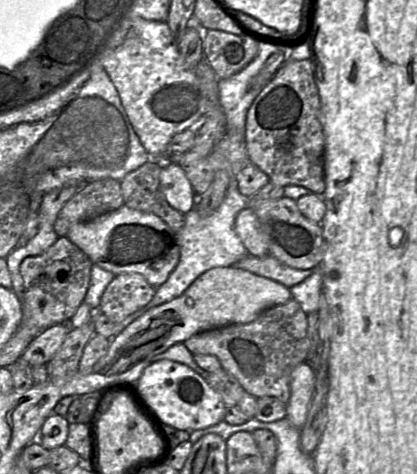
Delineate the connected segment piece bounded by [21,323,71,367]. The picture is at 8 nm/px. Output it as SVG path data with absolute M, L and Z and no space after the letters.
M60 323L41 331L23 352L21 359L32 367L46 365L58 351L70 330L68 323Z

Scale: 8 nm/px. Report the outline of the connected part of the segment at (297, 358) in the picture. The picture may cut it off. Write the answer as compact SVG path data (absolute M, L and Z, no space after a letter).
M294 299L273 306L262 312L255 320L247 324L228 325L196 334L184 342L193 354L215 356L222 368L231 374L244 391L255 398L275 397L287 404L290 399L290 375L293 369L304 362L310 365L310 340L307 334L307 314Z

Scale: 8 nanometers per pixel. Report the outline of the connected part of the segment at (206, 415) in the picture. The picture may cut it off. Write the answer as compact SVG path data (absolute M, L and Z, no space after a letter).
M171 360L150 363L136 382L138 389L165 425L192 432L215 425L224 419L226 405L221 396L188 366Z

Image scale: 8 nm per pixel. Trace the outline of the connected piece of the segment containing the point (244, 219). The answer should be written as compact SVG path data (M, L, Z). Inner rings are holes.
M243 208L236 216L235 231L249 255L262 257L269 254L267 236L252 208Z

